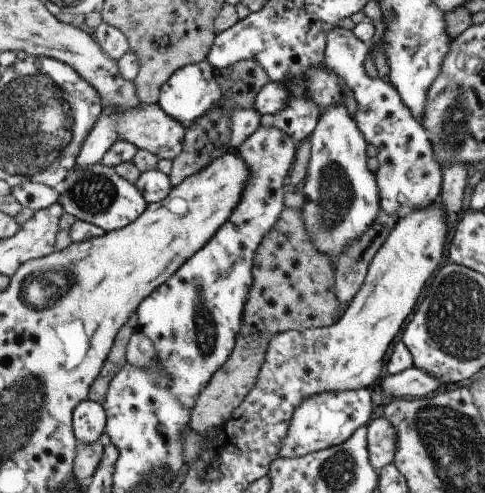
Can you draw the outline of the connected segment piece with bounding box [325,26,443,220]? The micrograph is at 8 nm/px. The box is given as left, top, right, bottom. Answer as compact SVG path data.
M334 27L327 34L325 44L325 66L328 70L335 72L347 84L353 98L357 102L357 113L354 118L360 132L367 144L378 148L377 159L379 168L375 172L377 185L380 193L381 209L391 217L398 220L406 218L411 212L426 208L439 200L443 187L443 174L441 164L437 161L428 131L420 124L419 120L412 116L408 107L403 103L398 91L383 79L370 78L364 71L364 59L368 54L369 45L361 41L354 31L343 27Z

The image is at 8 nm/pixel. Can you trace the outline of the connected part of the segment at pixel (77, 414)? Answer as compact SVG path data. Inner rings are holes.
M86 399L73 412L73 431L78 444L95 443L105 432L107 416L104 407Z

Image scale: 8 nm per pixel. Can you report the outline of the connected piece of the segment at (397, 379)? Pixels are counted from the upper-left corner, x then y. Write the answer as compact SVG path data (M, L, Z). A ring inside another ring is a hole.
M412 366L393 375L388 373L377 385L386 396L408 399L432 394L434 390L439 388L441 381L431 374Z

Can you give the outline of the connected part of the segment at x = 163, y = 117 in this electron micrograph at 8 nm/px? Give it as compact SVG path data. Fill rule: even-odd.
M156 102L138 105L131 109L104 107L96 124L88 133L74 167L87 167L101 162L106 151L116 141L128 141L137 149L146 149L159 159L176 158L183 150L186 127L175 118L169 117Z

